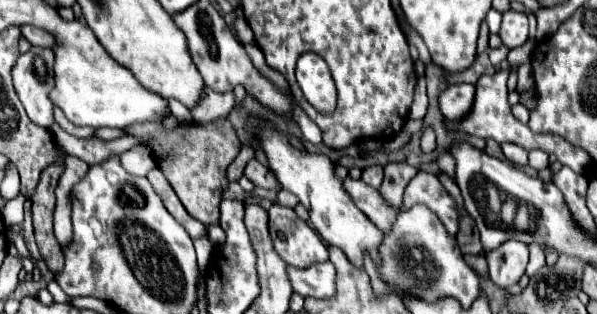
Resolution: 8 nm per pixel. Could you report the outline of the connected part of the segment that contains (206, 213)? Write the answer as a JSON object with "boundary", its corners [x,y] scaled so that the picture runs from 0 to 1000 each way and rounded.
{"boundary":[[[365,376],[352,395],[318,395],[298,401],[288,420],[275,420],[268,389],[265,395],[228,395],[214,408],[218,427],[231,439],[245,439],[248,465],[258,478],[265,529],[271,535],[281,580],[291,592],[302,643],[315,669],[315,682],[335,701],[345,720],[369,707],[369,637],[372,611],[382,599],[379,535],[402,484],[402,446],[385,401],[382,382]]]}

